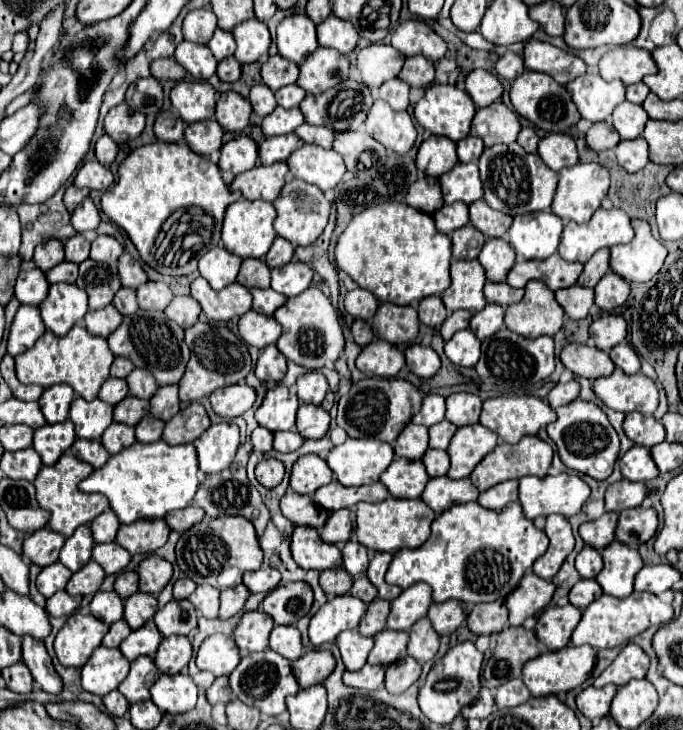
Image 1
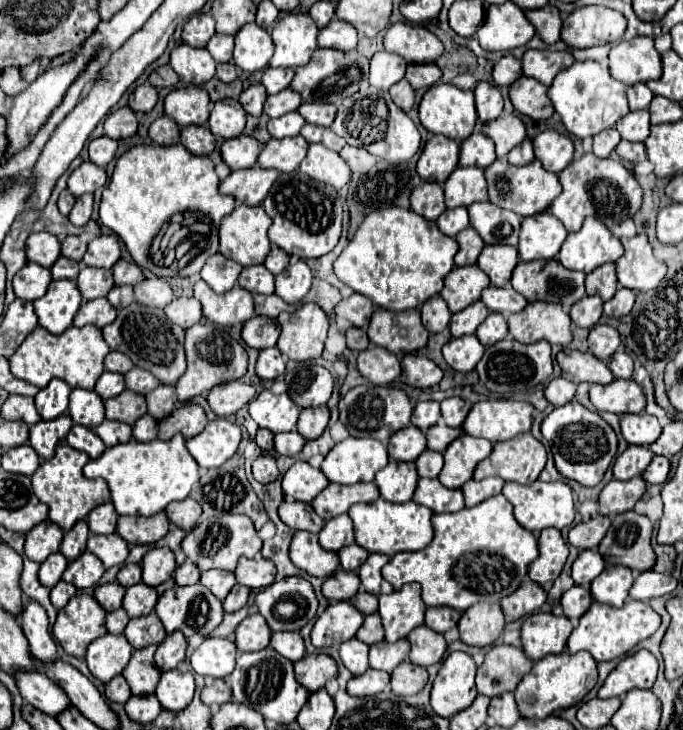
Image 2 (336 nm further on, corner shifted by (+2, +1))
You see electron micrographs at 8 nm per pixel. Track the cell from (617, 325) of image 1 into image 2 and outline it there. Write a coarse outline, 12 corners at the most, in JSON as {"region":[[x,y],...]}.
{"region":[[598,324],[590,330],[590,352],[606,362],[620,346],[612,326]]}

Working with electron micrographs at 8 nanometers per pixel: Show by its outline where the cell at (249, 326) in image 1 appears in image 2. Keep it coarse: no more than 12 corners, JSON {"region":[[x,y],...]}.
{"region":[[252,316],[242,340],[256,350],[276,346],[280,336],[274,318]]}

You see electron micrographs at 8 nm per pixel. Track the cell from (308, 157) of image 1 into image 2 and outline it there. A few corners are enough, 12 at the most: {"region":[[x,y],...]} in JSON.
{"region":[[310,144],[300,172],[340,190],[350,168],[340,154]]}

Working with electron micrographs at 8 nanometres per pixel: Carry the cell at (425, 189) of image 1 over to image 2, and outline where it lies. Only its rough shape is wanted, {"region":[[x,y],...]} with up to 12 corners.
{"region":[[424,182],[412,192],[416,214],[436,220],[446,210],[444,190]]}

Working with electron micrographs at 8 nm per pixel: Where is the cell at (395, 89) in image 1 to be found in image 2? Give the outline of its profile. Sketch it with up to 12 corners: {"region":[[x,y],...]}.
{"region":[[406,80],[390,88],[394,104],[404,112],[414,106],[414,90]]}

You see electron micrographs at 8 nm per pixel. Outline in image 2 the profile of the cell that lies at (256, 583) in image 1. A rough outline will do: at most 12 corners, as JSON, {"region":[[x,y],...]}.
{"region":[[240,558],[236,580],[266,588],[276,578],[272,560]]}

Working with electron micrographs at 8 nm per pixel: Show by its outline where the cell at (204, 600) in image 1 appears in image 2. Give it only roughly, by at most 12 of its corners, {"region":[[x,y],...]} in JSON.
{"region":[[206,570],[200,582],[220,600],[236,584],[234,572]]}

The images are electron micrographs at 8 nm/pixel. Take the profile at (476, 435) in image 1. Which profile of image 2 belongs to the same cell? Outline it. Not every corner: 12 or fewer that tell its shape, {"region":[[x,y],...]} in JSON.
{"region":[[462,434],[446,448],[438,480],[462,488],[492,452],[488,440]]}

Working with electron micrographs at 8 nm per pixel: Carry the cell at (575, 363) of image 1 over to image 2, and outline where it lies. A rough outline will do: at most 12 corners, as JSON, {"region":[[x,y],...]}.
{"region":[[558,352],[556,362],[576,382],[608,384],[610,368],[590,352]]}

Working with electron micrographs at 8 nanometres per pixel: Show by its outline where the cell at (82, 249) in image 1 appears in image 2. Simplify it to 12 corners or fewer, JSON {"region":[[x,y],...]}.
{"region":[[66,236],[62,256],[80,262],[86,244],[78,236]]}

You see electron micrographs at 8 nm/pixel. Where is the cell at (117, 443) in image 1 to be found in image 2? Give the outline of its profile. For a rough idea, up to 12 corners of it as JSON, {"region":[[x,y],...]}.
{"region":[[104,420],[94,432],[110,448],[132,440],[132,426]]}

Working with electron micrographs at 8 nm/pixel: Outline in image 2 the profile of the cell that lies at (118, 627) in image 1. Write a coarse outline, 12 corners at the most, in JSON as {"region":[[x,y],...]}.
{"region":[[118,608],[106,616],[110,634],[122,634],[128,618],[126,610]]}

